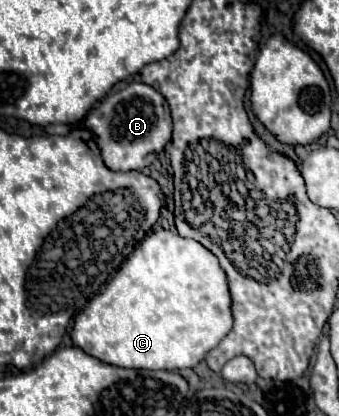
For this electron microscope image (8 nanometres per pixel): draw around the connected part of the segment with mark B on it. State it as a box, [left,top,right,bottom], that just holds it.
[84,82,172,172]

